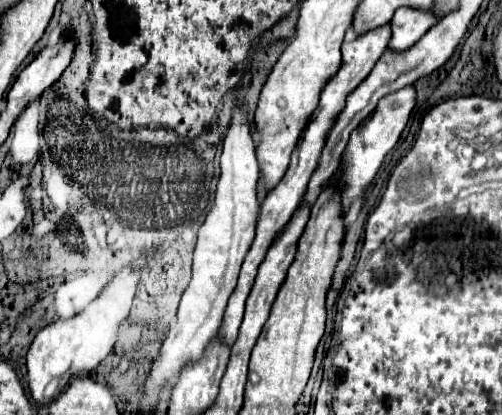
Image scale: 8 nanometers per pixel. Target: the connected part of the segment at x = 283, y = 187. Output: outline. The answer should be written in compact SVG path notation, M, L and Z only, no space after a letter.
M381 25L373 31L367 31L365 35L359 35L357 39L353 41L345 41L341 51L343 51L343 63L341 63L341 69L339 73L325 85L323 93L321 93L321 99L319 99L319 105L317 109L313 111L313 115L309 117L305 129L301 131L301 139L297 141L297 147L291 155L291 163L289 163L289 169L287 173L283 175L283 179L277 183L277 187L273 187L269 191L269 195L263 199L261 203L261 213L259 213L259 221L257 221L257 235L255 235L255 241L243 261L243 267L241 267L241 273L239 273L239 281L237 281L237 287L235 291L231 293L229 297L229 305L227 305L227 311L225 311L225 317L223 317L223 325L221 325L221 337L225 343L233 345L235 339L237 339L237 331L239 331L239 325L241 325L241 319L243 319L243 309L245 309L245 301L247 301L247 295L253 287L253 281L255 281L255 275L257 275L257 269L261 265L261 261L265 259L265 253L271 245L271 241L275 239L277 231L291 219L291 215L295 213L303 193L305 193L305 187L309 183L309 177L311 173L315 171L317 167L317 159L321 155L321 149L325 145L325 137L327 137L327 131L329 127L333 127L335 119L337 119L337 113L341 113L341 109L345 107L345 97L371 73L373 65L379 61L379 57L383 55L383 51L387 49L389 45L389 37L391 37L391 25Z

